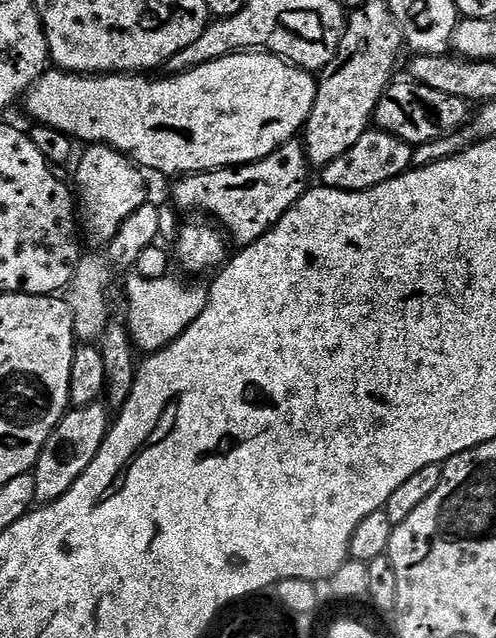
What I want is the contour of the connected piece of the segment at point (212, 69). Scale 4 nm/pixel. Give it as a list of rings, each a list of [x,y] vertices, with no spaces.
[[[244,51],[230,53],[227,57],[217,59],[213,63],[205,63],[201,67],[193,67],[184,73],[163,75],[160,81],[154,81],[151,75],[132,75],[129,73],[109,73],[106,75],[84,75],[82,73],[64,73],[61,69],[52,68],[43,74],[25,94],[27,113],[32,122],[48,125],[57,131],[70,135],[76,142],[85,141],[91,145],[110,145],[128,157],[135,165],[144,170],[152,169],[155,173],[168,173],[171,179],[178,179],[189,173],[210,173],[213,169],[230,169],[237,165],[248,165],[250,161],[259,161],[277,151],[287,141],[294,141],[306,126],[309,115],[313,111],[313,103],[317,95],[317,81],[308,70],[298,69],[282,57],[266,51]]]

